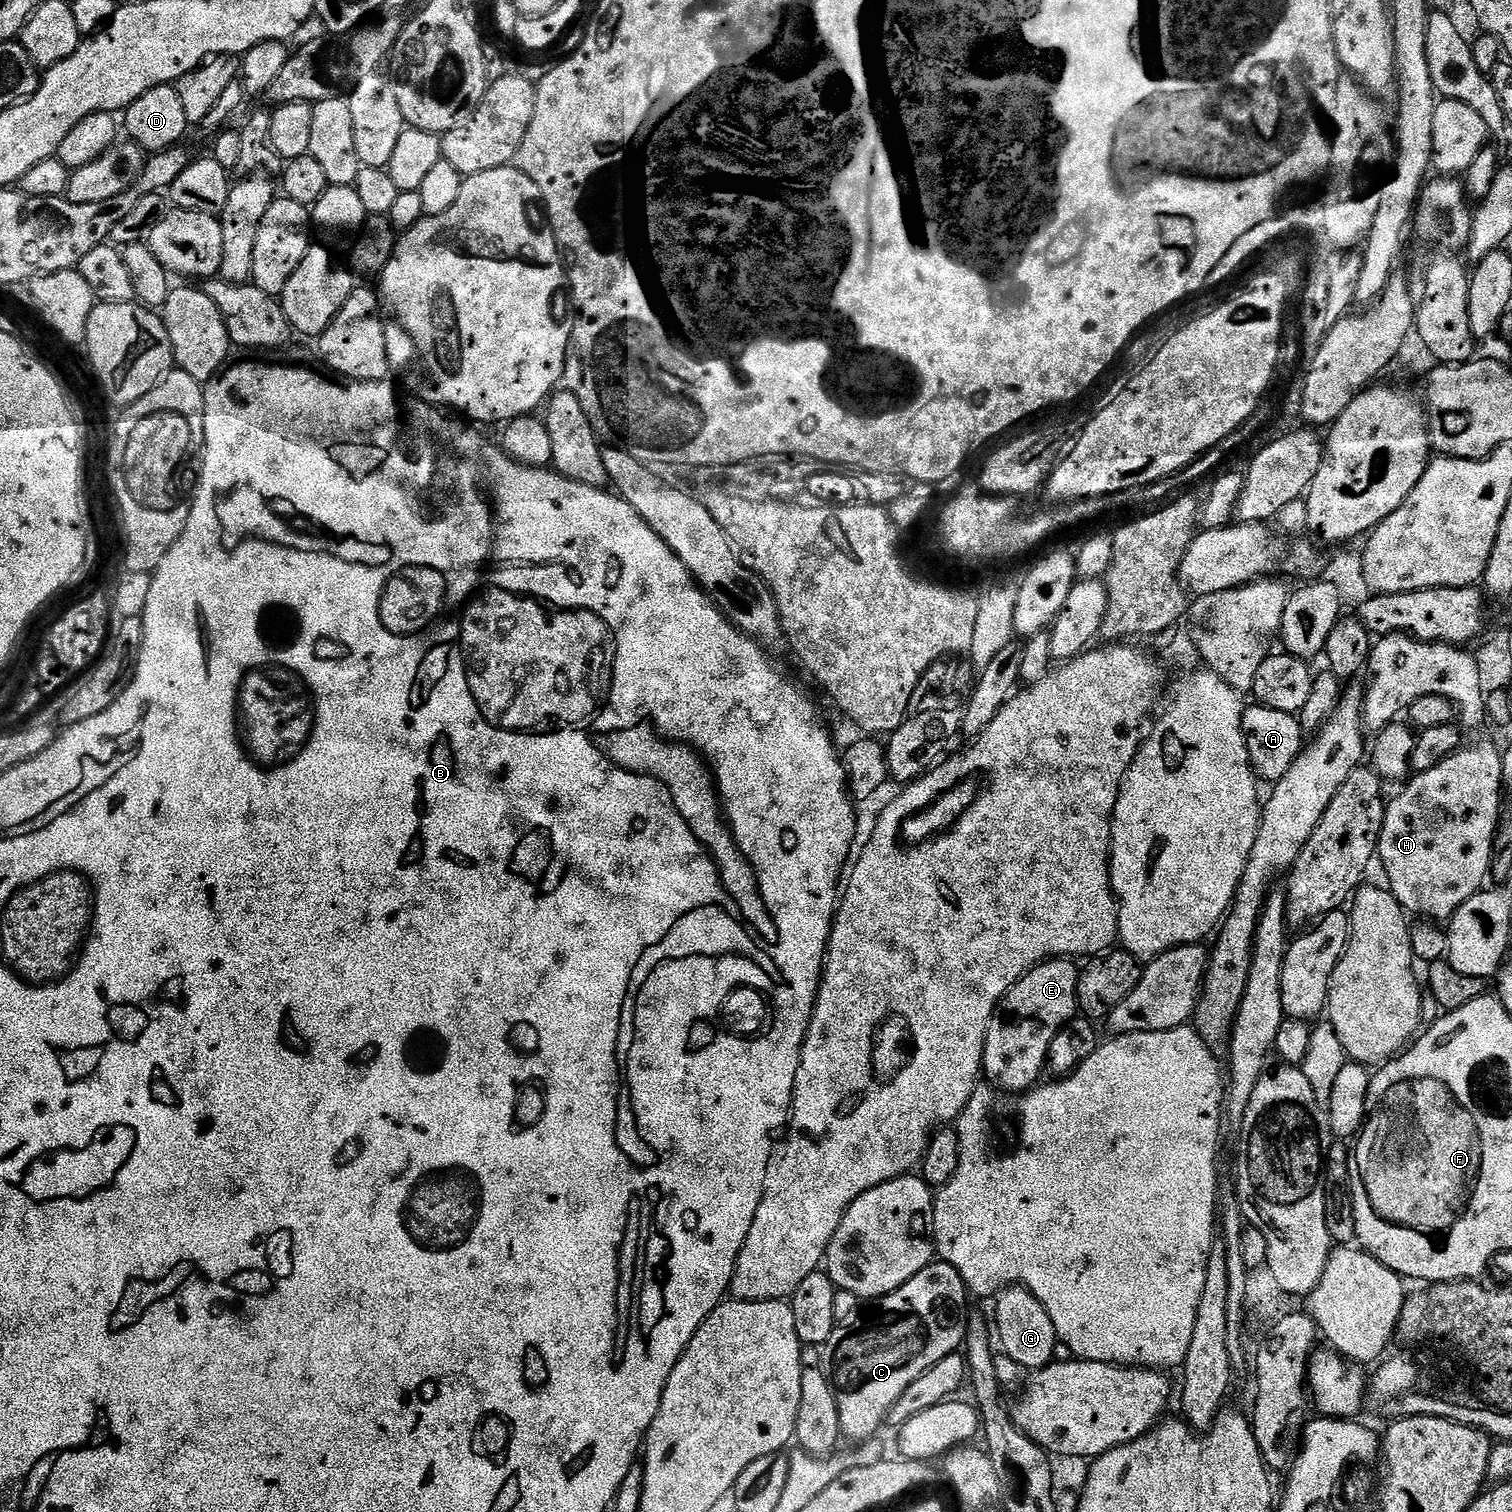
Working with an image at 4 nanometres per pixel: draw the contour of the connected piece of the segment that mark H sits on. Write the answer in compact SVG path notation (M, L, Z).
M1476 740L1473 744L1461 743L1456 751L1446 758L1442 758L1442 762L1438 762L1438 766L1434 766L1425 772L1415 773L1404 786L1405 788L1393 800L1391 797L1387 801L1384 809L1384 821L1382 822L1380 843L1378 845L1378 864L1384 867L1384 872L1388 875L1388 881L1386 881L1388 891L1394 894L1394 898L1404 907L1405 912L1429 922L1448 922L1467 899L1470 899L1472 895L1485 887L1484 879L1490 876L1492 872L1492 853L1496 843L1498 825L1502 819L1500 792L1505 791L1501 749L1499 747L1496 749L1488 740Z

